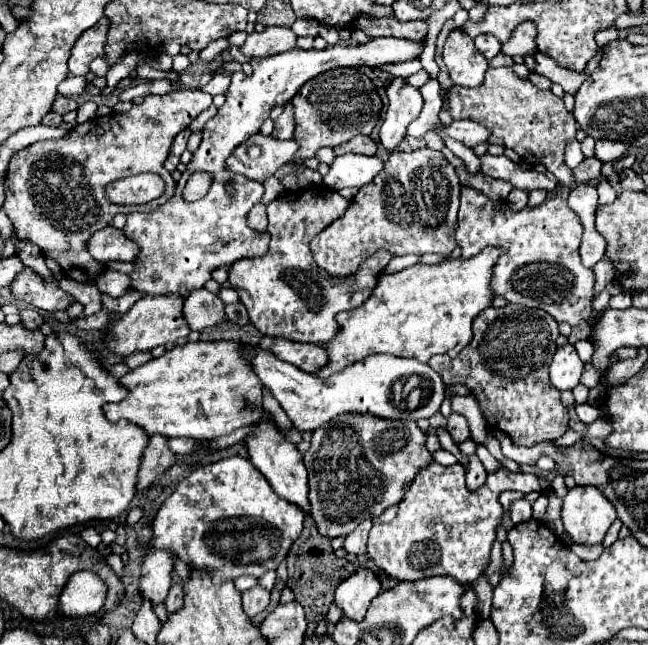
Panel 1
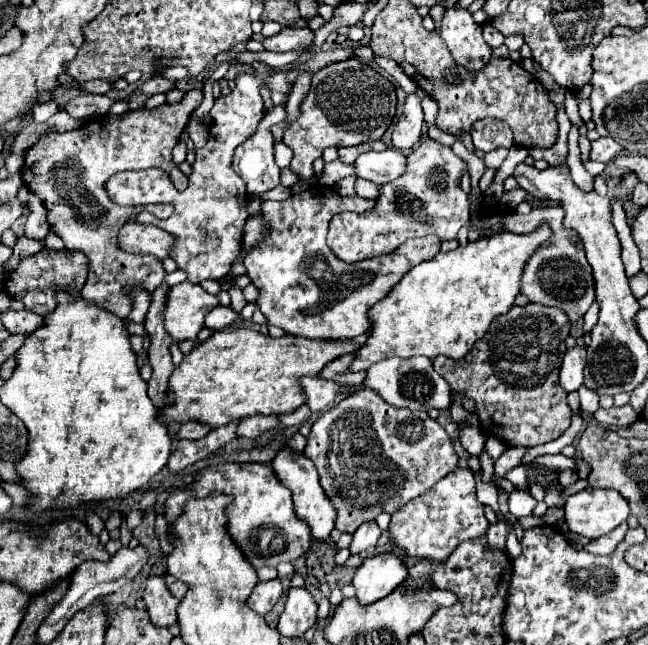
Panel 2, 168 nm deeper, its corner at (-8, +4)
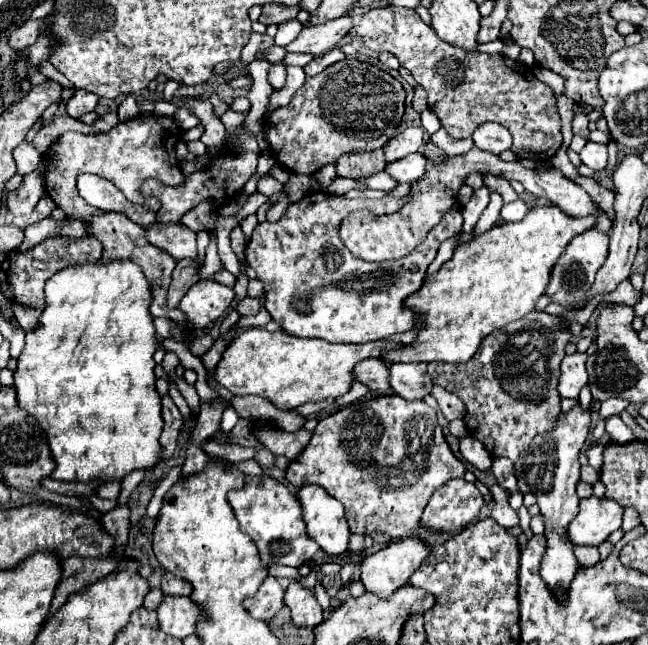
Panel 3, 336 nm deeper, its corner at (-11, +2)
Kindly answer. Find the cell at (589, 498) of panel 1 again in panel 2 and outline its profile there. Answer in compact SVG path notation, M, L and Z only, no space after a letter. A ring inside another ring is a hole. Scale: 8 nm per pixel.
M585 489L567 497L565 521L569 529L589 541L613 531L629 515L627 501L615 489Z

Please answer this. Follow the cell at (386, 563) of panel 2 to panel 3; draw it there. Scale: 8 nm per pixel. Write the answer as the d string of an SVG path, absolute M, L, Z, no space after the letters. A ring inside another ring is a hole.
M404 539L400 543L390 543L384 549L366 557L360 565L360 581L366 591L378 597L390 597L396 589L410 583L412 573L420 567L420 561L428 557L424 541Z

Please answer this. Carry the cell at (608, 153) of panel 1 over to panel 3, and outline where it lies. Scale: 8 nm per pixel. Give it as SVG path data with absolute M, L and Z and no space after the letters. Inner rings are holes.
M588 141L586 147L580 151L580 159L582 159L582 163L588 165L590 169L602 171L602 169L606 167L606 163L608 163L608 149L606 149L606 145Z

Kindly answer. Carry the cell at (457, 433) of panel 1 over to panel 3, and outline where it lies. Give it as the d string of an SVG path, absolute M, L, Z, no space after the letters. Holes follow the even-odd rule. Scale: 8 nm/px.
M468 435L468 437L462 437L460 439L460 453L462 457L472 463L476 469L480 471L488 471L490 469L490 463L492 463L492 457L490 453L484 449L484 445L480 441L476 441L476 437Z

